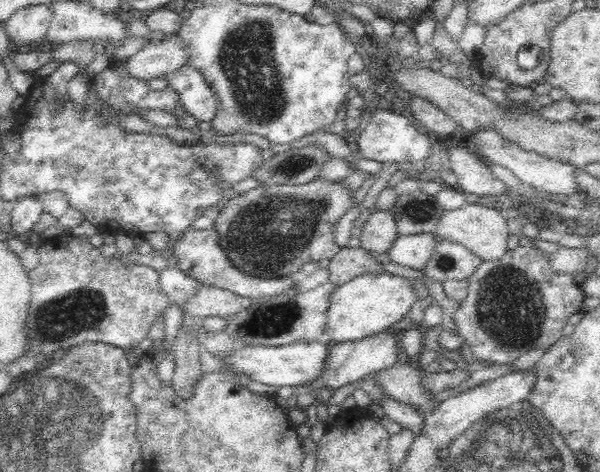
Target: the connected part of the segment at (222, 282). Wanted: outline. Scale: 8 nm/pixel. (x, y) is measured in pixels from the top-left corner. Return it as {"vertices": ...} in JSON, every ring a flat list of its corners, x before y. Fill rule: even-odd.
{"vertices":[[189,228,183,232,181,239,173,243,173,257,177,259,177,268,187,277,193,278,201,285,210,285,219,289,225,289,239,297,251,298,257,301,263,296,274,296,285,293,295,283,299,276,283,277,283,279,259,279,249,277,246,273,235,269,225,257,219,240,213,229]]}

